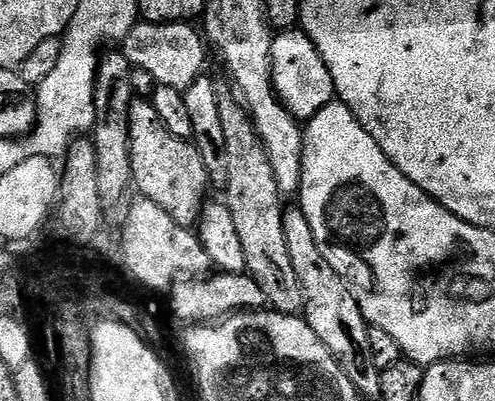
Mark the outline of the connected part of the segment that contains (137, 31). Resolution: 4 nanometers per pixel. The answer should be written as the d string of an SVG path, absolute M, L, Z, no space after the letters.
M139 21L128 33L120 50L130 62L131 68L147 71L155 80L155 84L171 87L183 92L192 81L202 74L202 66L206 63L208 47L203 36L193 31L189 22L180 23L148 23Z

